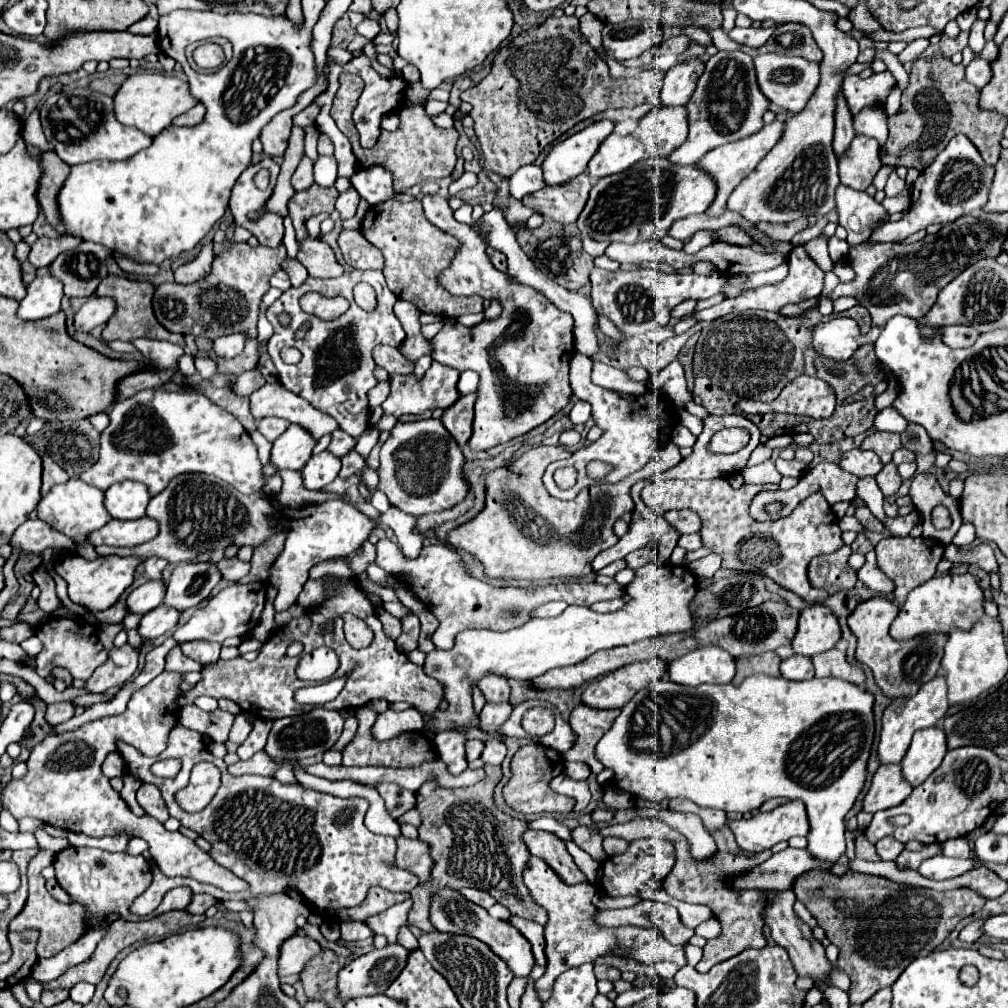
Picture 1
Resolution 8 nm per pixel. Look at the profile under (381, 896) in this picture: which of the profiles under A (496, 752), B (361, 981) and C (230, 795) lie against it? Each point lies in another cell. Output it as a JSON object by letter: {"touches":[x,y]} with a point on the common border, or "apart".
{"A":"apart","B":"apart","C":{"touches":[366,895]}}

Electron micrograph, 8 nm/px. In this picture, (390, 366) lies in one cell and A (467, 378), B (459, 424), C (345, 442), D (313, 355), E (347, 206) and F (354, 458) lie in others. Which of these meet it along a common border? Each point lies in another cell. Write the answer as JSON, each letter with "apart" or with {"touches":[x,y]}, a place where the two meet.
{"A":"apart","B":"apart","C":"apart","D":{"touches":[377,346]},"E":"apart","F":"apart"}

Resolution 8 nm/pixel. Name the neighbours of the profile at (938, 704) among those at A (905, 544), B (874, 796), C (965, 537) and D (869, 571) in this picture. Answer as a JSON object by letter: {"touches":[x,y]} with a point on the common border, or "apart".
{"A":"apart","B":{"touches":[890,763]},"C":"apart","D":"apart"}

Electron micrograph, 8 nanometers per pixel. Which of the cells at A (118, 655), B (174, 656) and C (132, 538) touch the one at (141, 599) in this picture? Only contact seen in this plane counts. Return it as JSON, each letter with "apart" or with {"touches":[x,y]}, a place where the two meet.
{"A":"apart","B":"apart","C":"apart"}

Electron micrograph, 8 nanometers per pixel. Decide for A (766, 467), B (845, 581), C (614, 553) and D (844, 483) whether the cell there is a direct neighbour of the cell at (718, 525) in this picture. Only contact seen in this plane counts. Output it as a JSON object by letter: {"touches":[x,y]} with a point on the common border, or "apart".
{"A":{"touches":[760,484]},"B":{"touches":[808,569]},"C":{"touches":[647,505]},"D":{"touches":[786,515]}}

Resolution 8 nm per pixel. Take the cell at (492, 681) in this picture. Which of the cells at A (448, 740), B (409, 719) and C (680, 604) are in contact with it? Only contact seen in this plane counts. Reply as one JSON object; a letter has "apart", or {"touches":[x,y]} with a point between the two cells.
{"A":"apart","B":"apart","C":{"touches":[493,673]}}

